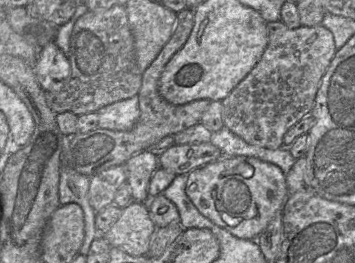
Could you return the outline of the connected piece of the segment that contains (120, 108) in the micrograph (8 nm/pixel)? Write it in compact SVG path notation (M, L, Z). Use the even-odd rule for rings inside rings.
M138 95L106 105L100 108L97 113L98 128L114 131L129 131L139 119Z

